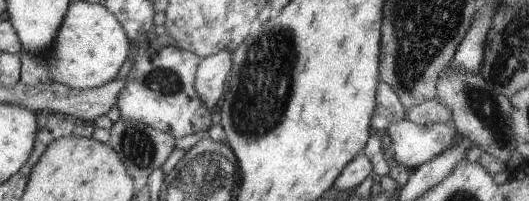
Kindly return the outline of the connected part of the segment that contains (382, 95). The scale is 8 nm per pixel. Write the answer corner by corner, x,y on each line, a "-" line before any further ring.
380,81
375,95
375,108
370,122
371,128
376,129
377,134
382,134
385,129
389,128
389,125
406,120
404,119
405,111
391,87

